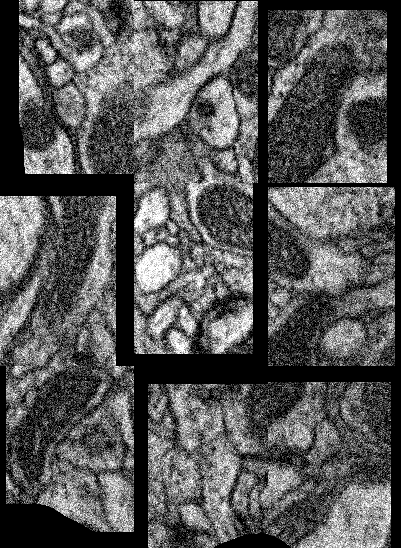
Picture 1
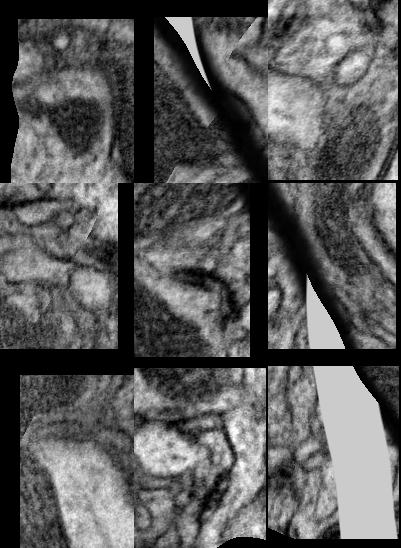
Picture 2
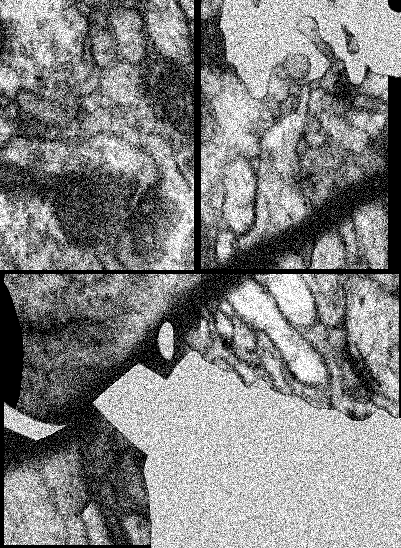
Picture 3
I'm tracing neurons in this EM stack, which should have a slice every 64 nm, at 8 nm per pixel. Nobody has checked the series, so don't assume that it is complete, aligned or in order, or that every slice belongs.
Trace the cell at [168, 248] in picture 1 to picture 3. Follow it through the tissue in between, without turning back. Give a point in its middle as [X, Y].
[297, 304]

